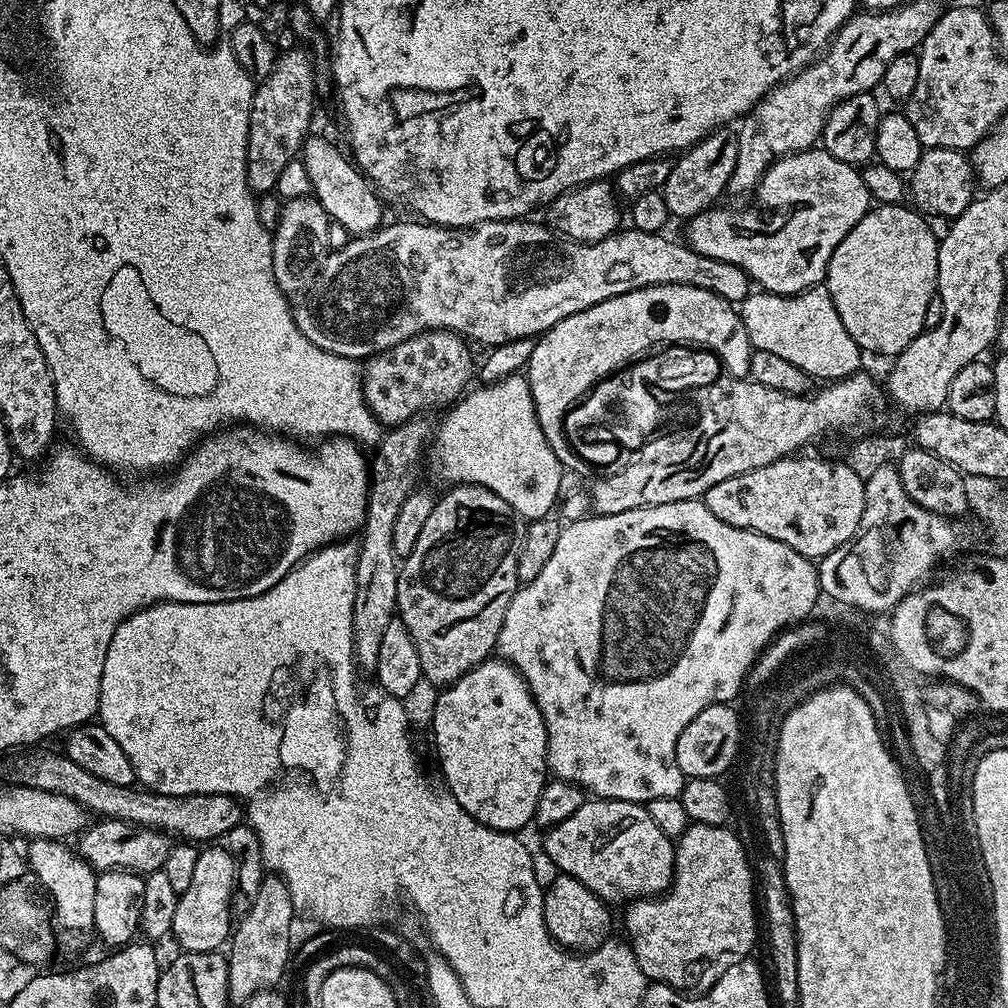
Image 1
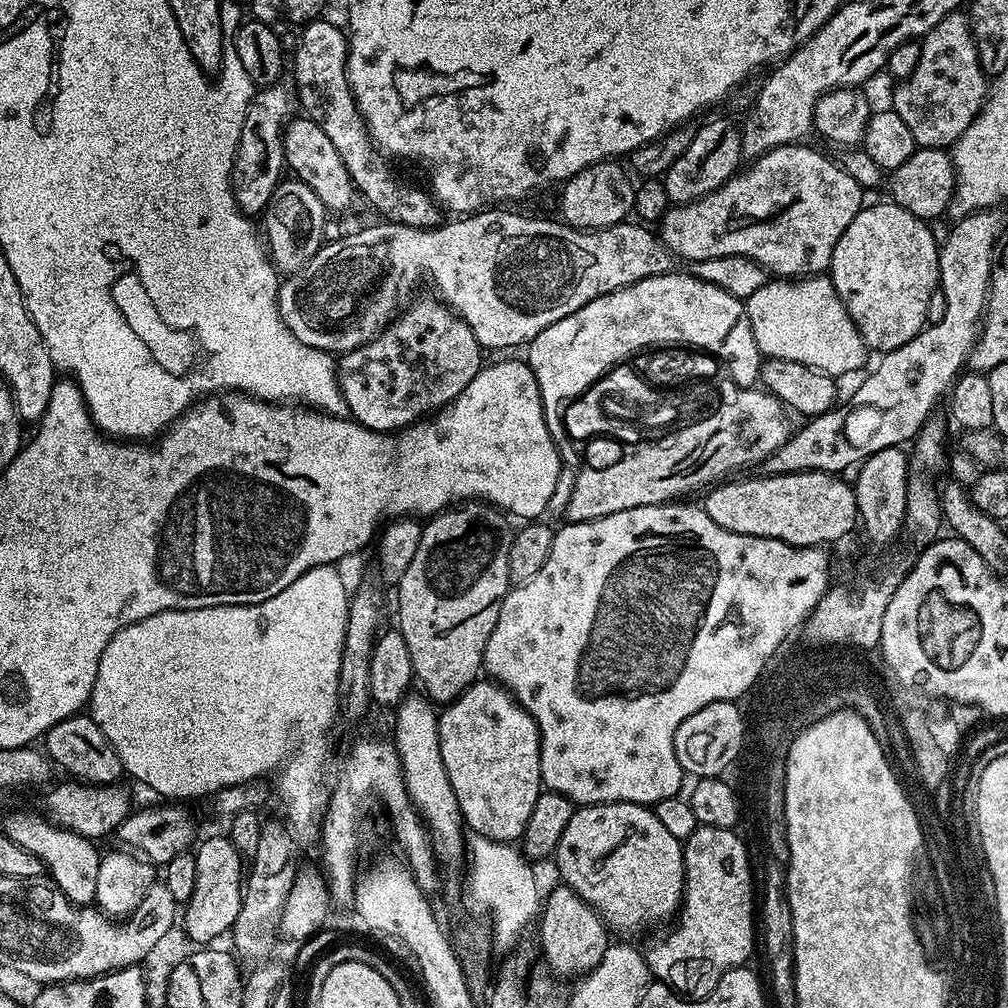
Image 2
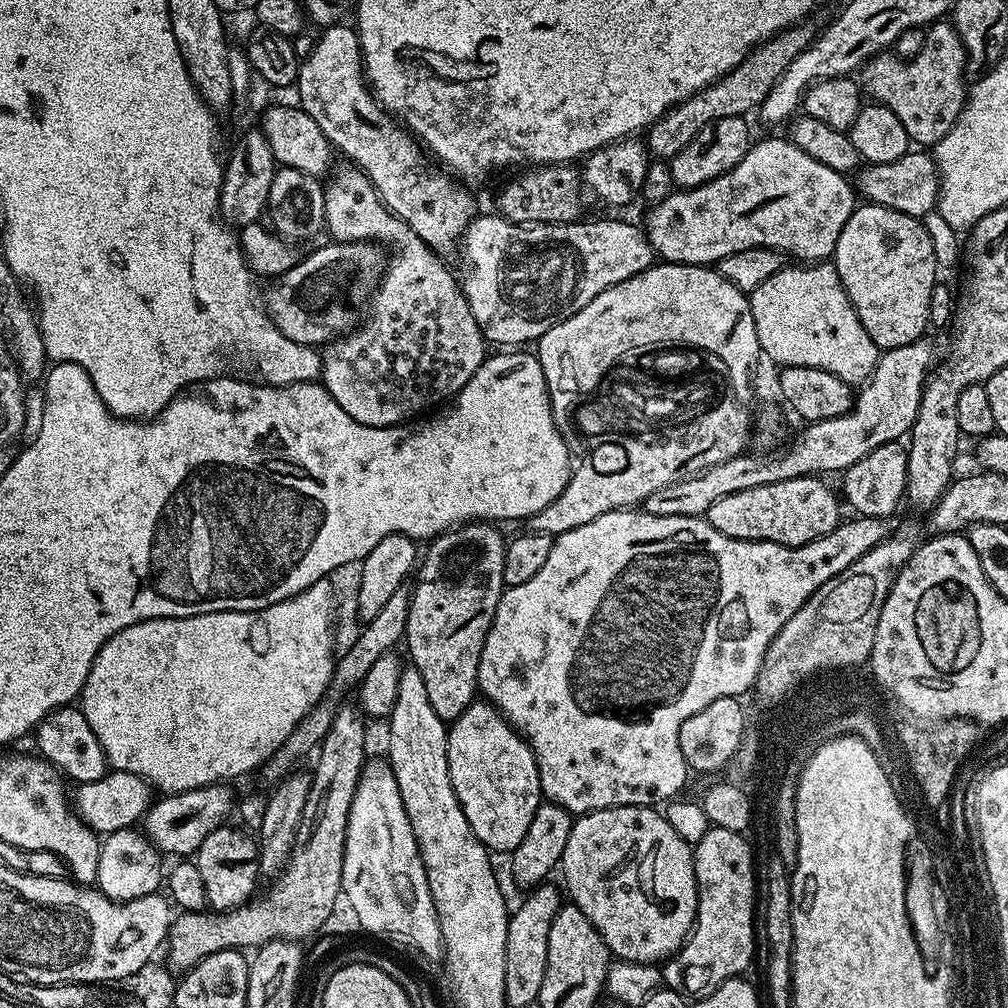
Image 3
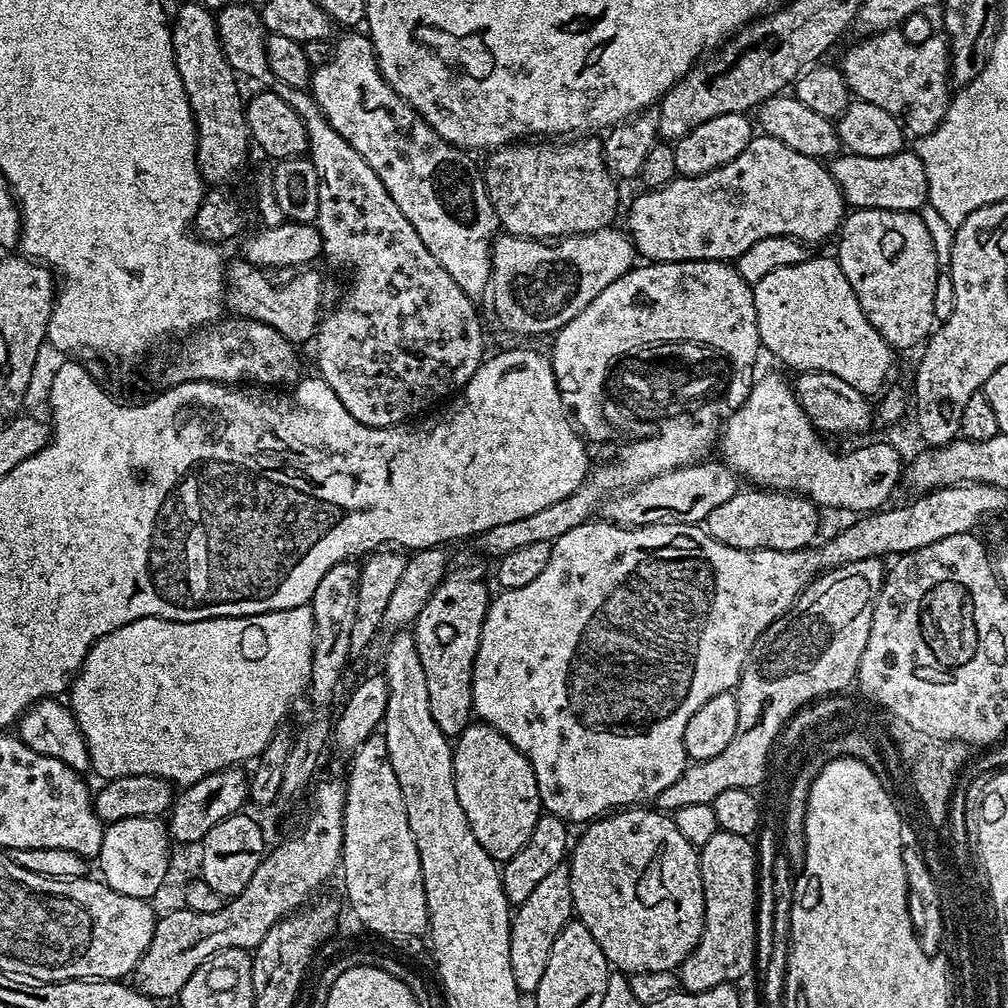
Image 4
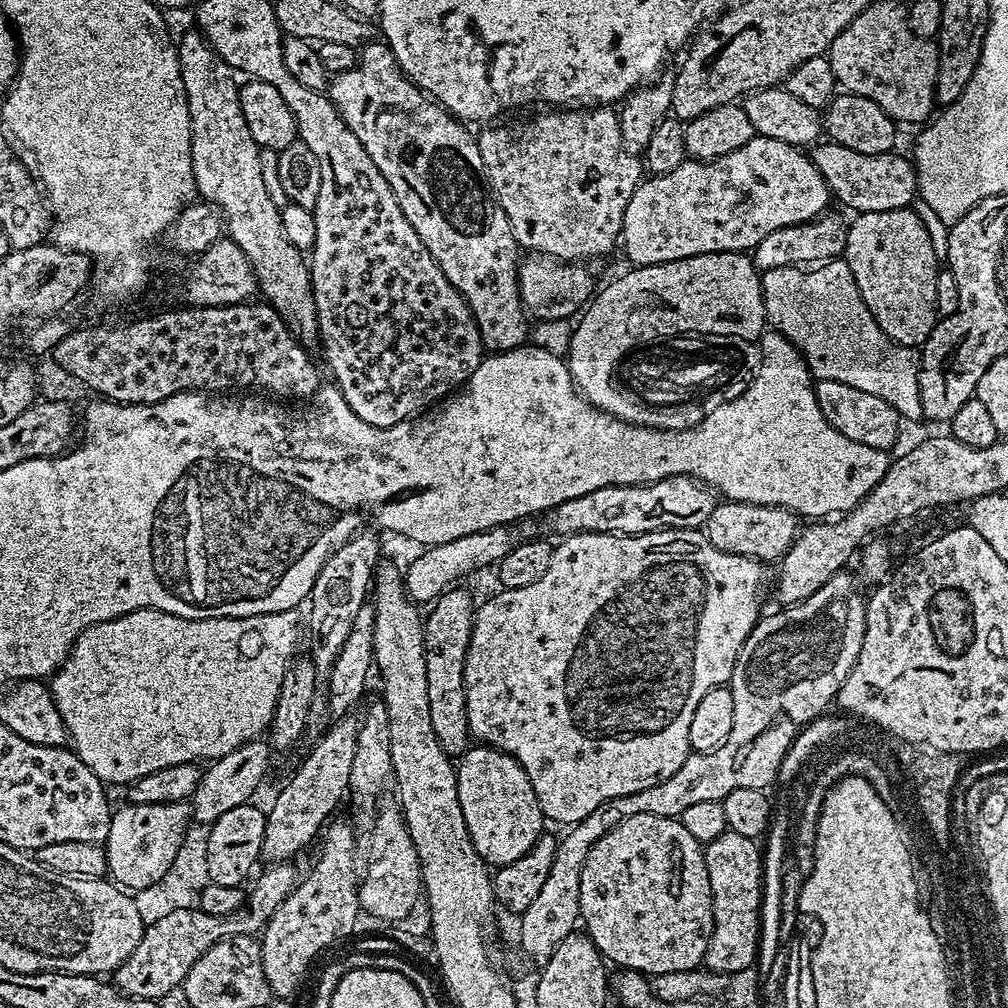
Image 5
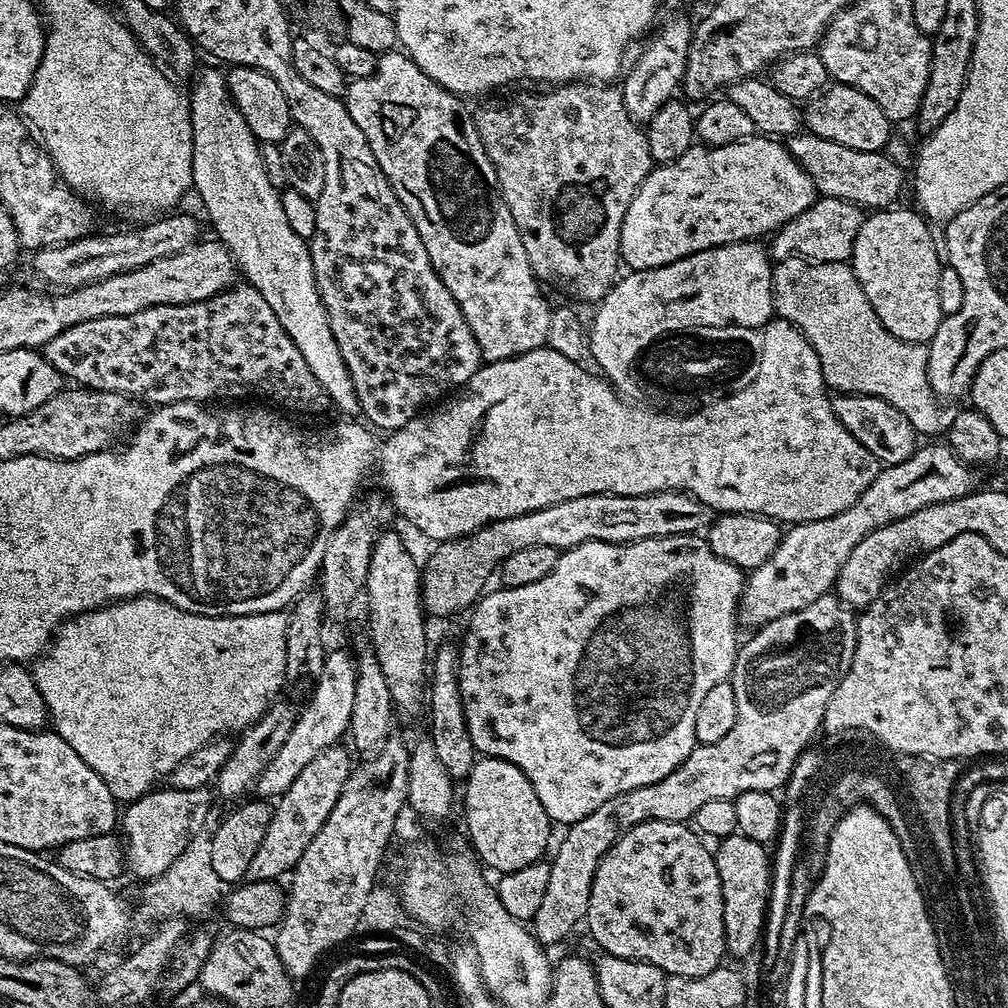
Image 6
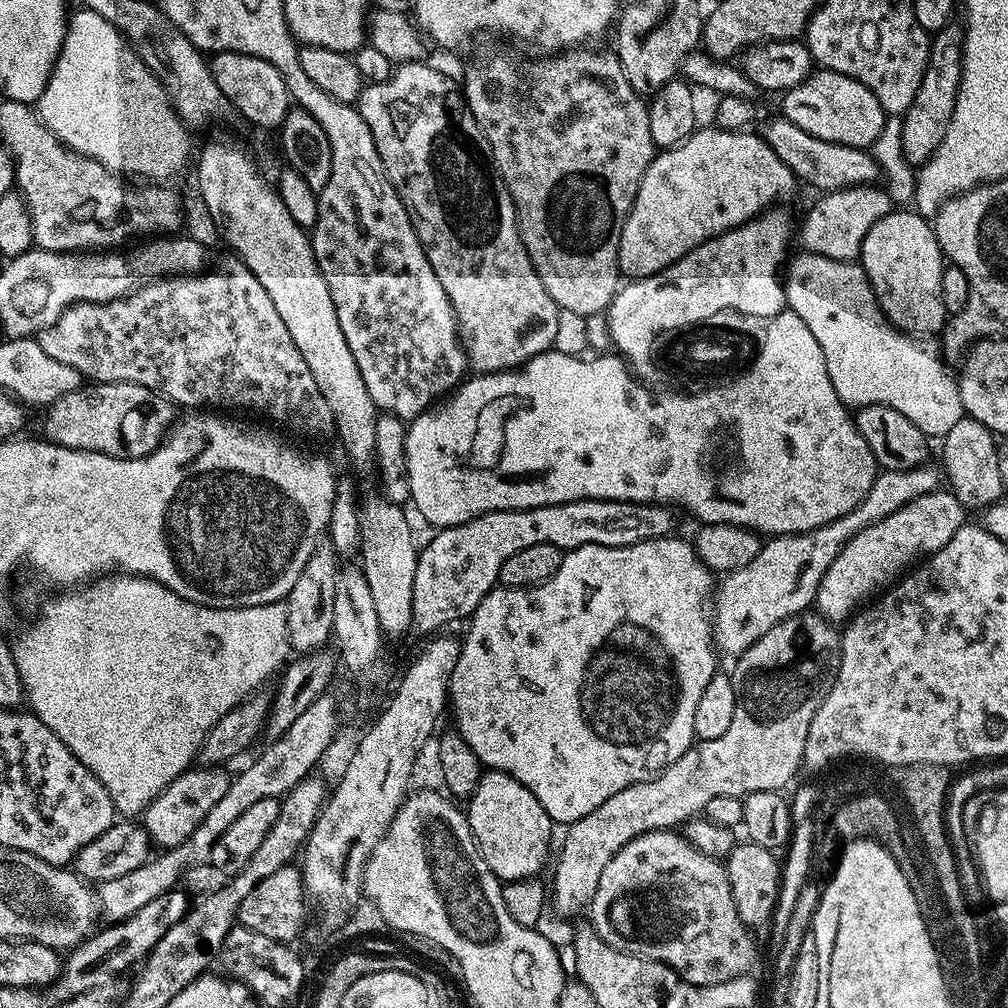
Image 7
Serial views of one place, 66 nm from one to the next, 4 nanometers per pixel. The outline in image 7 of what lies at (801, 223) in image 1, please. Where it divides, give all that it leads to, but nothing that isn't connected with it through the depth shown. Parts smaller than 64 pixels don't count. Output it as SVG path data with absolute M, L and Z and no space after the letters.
M715 126L697 127L678 146L657 151L653 156L622 230L618 250L621 273L628 278L658 274L690 254L690 250L739 224L755 220L777 202L784 202L780 200L786 199L796 187L798 181L790 166L786 166L786 162L782 162L782 158L778 158L778 154L774 154L770 145L755 131L731 132Z

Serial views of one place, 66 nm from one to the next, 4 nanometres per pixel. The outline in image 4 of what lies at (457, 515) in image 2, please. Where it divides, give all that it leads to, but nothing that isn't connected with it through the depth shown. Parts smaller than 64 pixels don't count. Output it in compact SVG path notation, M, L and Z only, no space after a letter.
M476 564L465 568L453 567L437 586L422 614L414 621L414 635L418 646L418 658L422 658L422 670L426 670L426 691L430 698L430 718L442 734L455 738L473 723L472 671L478 654L478 642L482 634L482 622L488 613L490 591L484 581L484 572Z

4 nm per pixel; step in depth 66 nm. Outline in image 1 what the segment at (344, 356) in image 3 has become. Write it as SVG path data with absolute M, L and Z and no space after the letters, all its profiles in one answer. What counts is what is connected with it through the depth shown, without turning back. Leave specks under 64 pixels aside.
M440 329L421 332L375 354L364 366L363 394L369 410L389 428L421 415L422 410L453 403L474 374L474 360L472 364L467 346L470 347L459 333Z

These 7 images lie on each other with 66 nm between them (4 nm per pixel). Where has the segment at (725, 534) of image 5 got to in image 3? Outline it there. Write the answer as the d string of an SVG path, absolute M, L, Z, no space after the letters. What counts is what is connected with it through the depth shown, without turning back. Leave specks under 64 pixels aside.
M799 476L798 478L790 478L786 482L770 482L770 486L754 486L754 490L738 490L738 494L726 494L726 498L718 498L718 502L714 502L714 506L710 506L710 510L706 513L706 519L710 526L714 526L714 530L718 530L730 538L738 538L739 540L765 540L766 542L774 542L775 544L784 544L787 548L800 548L804 544L809 544L826 534L830 534L842 522L842 515L840 516L840 504L842 508L841 497L837 493L836 497L822 481L823 479L815 476Z

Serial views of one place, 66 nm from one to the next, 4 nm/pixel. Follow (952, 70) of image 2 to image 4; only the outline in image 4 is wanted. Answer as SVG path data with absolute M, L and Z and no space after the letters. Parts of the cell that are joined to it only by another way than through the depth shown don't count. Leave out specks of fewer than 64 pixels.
M899 27L877 30L860 39L864 40L850 45L838 61L849 93L855 99L882 106L882 110L899 120L911 135L913 132L913 137L933 132L942 122L950 99L947 39L933 34L926 42L911 44L906 42Z

